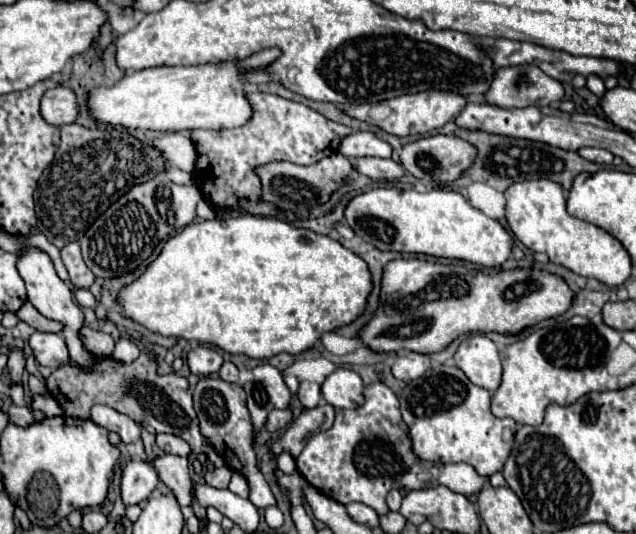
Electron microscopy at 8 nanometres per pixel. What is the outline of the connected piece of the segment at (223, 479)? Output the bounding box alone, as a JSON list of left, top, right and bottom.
[205,467,231,489]

